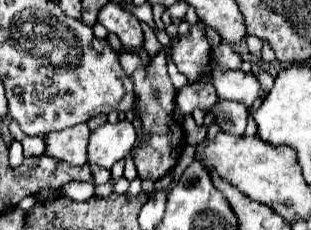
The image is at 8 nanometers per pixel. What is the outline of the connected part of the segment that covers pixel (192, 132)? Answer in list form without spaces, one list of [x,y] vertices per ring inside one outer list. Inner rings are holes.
[[[187,115],[183,122],[183,129],[186,132],[186,142],[199,144],[207,136],[207,127],[198,125],[192,115]]]

